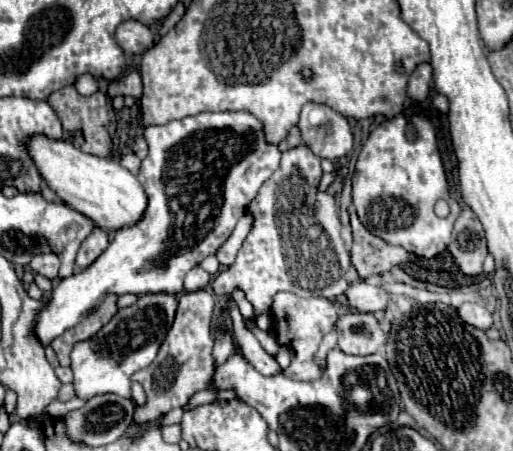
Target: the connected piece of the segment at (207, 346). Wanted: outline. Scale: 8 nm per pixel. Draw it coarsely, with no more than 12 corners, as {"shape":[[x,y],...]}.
{"shape":[[186,292],[156,360],[136,372],[148,424],[214,376],[214,298]]}

